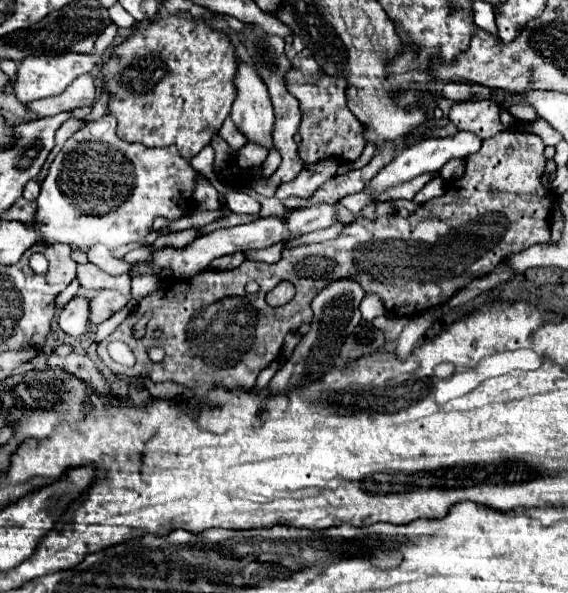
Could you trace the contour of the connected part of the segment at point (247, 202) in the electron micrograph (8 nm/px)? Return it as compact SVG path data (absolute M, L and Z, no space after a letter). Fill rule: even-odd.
M227 187L225 201L227 201L227 207L229 207L233 213L259 213L259 209L261 209L257 199L253 199L253 197L247 195L247 193L239 193L239 191L233 189L233 187Z

